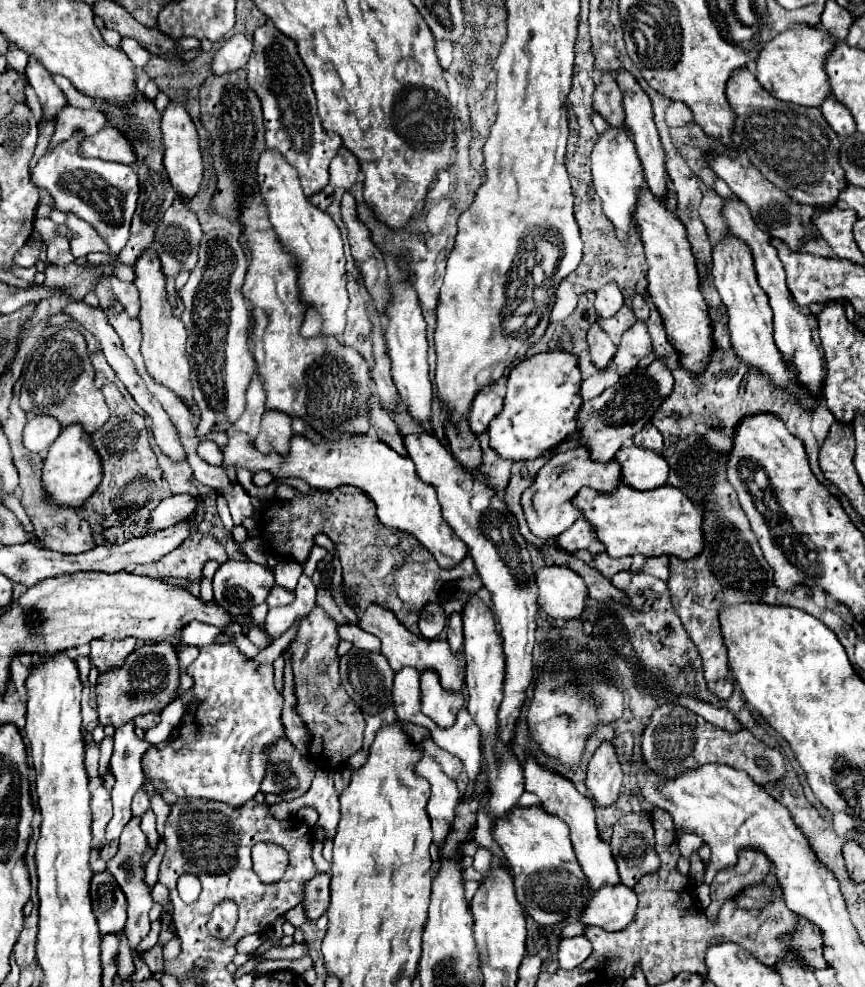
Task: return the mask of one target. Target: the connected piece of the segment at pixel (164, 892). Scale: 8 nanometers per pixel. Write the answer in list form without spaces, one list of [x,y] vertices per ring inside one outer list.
[[[157,882],[152,889],[152,897],[156,903],[166,906],[170,903],[169,890],[160,882]]]

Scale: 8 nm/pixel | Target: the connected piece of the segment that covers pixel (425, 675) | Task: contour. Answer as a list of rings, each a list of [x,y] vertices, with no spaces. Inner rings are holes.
[[[425,670],[421,672],[421,710],[431,716],[441,728],[449,728],[455,724],[455,714],[463,706],[463,696],[457,692],[449,692],[441,686],[437,672]]]

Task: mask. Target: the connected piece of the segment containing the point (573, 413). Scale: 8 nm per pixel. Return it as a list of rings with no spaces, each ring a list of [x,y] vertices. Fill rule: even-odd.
[[[561,350],[535,354],[509,372],[505,404],[503,398],[489,388],[481,390],[473,398],[469,408],[469,426],[475,434],[487,430],[489,446],[501,458],[517,462],[545,456],[549,448],[553,450],[577,430],[577,414],[583,402],[579,394],[579,384],[581,372],[575,356]]]

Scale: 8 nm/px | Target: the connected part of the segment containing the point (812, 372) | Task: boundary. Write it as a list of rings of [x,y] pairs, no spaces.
[[[727,200],[725,208],[723,208],[723,216],[727,220],[729,232],[733,236],[739,236],[741,240],[745,240],[751,246],[751,252],[753,252],[753,258],[755,258],[759,286],[767,292],[769,304],[773,308],[773,330],[775,330],[775,344],[777,344],[779,352],[783,354],[787,364],[795,366],[797,382],[803,384],[803,388],[811,396],[821,398],[821,382],[825,380],[825,354],[823,354],[821,340],[819,340],[817,318],[811,314],[809,306],[799,306],[793,300],[793,296],[791,296],[791,292],[789,292],[789,288],[785,284],[783,264],[777,258],[777,250],[771,246],[771,236],[757,228],[757,224],[753,222],[747,206],[743,202],[739,202],[739,200]]]

